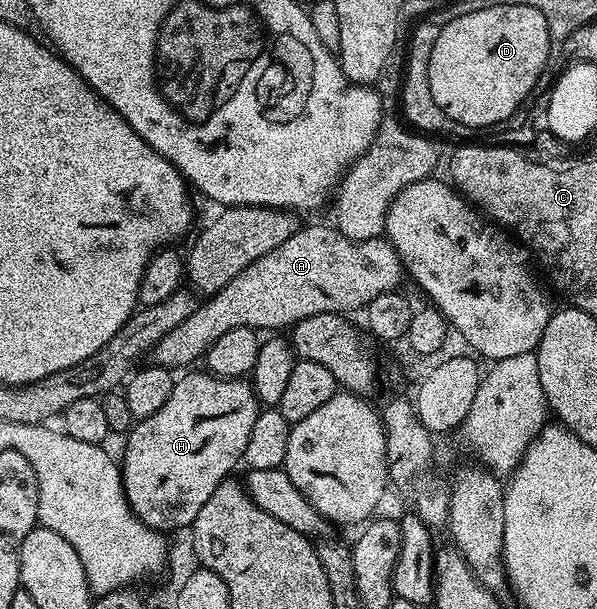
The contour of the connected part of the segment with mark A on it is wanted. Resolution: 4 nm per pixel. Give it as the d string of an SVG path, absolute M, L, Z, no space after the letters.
M331 225L300 226L299 231L273 249L273 253L257 257L257 261L237 273L229 285L204 298L189 321L181 321L177 329L165 333L155 346L154 366L190 368L195 365L190 363L198 359L200 362L213 341L229 333L229 329L253 327L271 333L274 327L290 329L297 321L305 321L305 317L317 317L317 313L362 312L377 297L395 291L402 279L405 279L403 262L395 246L386 238L353 241Z

